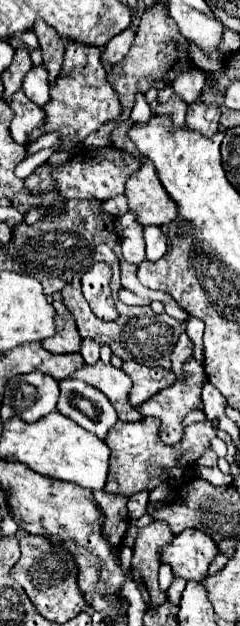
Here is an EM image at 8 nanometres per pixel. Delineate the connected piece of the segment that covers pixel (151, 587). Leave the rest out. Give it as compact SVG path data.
M154 520L150 526L142 528L132 556L132 576L140 586L140 592L148 608L158 608L168 600L168 592L158 586L158 568L160 568L160 548L172 542L172 530L168 524Z

